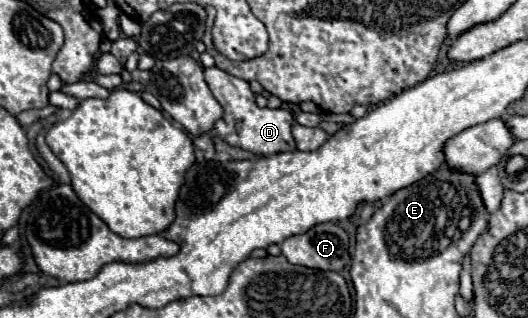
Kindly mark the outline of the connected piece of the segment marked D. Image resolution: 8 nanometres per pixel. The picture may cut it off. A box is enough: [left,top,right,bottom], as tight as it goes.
[204,67,296,155]

